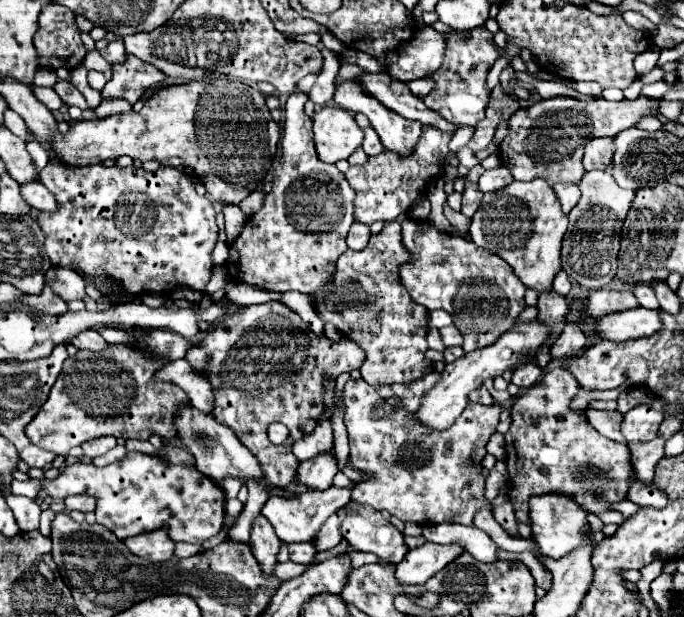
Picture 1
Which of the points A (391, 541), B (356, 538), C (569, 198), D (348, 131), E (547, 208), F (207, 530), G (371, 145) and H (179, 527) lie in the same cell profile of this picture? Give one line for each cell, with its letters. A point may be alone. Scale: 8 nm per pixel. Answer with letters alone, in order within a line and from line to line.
A B
C
D
E
F H
G

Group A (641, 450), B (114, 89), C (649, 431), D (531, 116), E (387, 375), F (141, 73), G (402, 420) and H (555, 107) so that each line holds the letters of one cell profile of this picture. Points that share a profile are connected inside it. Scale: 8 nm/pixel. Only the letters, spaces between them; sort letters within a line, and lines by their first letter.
A
B F
C
D H
E
G

